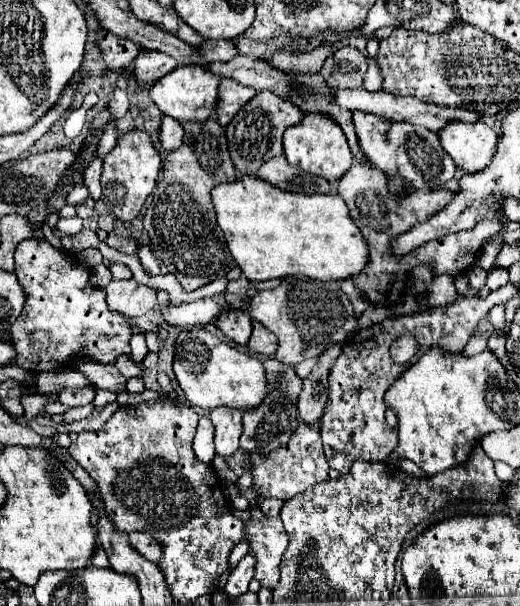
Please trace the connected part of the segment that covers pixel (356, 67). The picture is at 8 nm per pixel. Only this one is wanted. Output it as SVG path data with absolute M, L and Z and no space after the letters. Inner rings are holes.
M344 46L324 62L320 74L332 88L360 88L366 68L366 58L356 48Z

